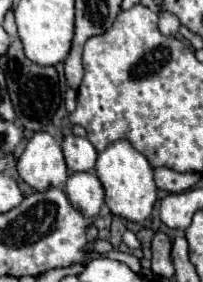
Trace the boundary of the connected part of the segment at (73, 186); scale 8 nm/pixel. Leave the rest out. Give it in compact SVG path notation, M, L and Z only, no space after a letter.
M94 172L70 174L64 188L72 206L80 214L84 214L86 218L94 218L100 214L100 208L104 204L104 188Z

